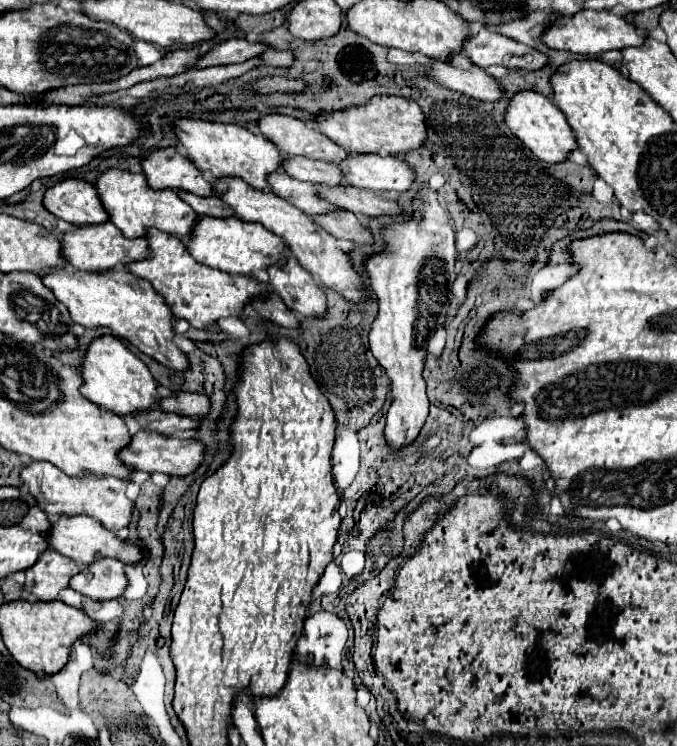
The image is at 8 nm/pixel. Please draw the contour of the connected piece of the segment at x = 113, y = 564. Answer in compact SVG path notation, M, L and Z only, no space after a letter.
M96 556L92 564L84 566L70 578L70 588L92 600L120 598L126 588L124 564L114 558Z

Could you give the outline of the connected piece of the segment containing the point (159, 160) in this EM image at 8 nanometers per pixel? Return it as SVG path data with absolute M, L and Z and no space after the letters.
M160 148L142 160L142 172L152 188L184 188L188 192L212 194L210 180L176 148Z

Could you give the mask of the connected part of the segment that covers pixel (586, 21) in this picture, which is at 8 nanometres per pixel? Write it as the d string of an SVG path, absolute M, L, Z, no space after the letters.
M580 10L570 18L558 18L548 30L542 32L542 42L554 50L568 50L574 54L600 54L606 50L622 50L626 46L640 46L644 36L638 36L634 24L626 16L618 16L608 10Z

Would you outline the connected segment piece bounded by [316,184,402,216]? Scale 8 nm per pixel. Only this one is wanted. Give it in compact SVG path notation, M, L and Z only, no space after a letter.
M316 184L318 196L322 200L328 200L330 204L350 210L354 214L366 214L366 216L380 216L380 214L398 214L402 208L394 200L384 200L372 190L356 188L356 186L332 186L326 188L324 184Z

